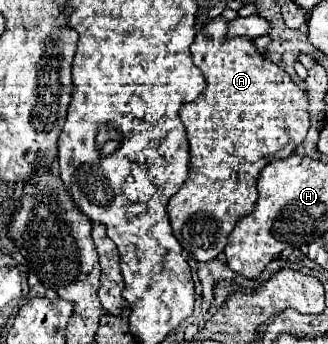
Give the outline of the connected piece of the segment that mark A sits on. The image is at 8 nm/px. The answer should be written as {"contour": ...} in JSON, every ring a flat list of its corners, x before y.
{"contour":[[212,19,206,27,202,27,190,51,194,65,206,77,206,89,196,101,184,105,180,111,180,119,186,127,190,143,190,169,180,191,168,201,168,215,180,245,196,261,212,261,224,251,236,221,242,215,254,211,258,199,256,179,262,169,270,161,290,157,290,153,294,153,296,147,304,141,308,133,308,99,286,71,256,51,252,39,226,39,224,19]]}

